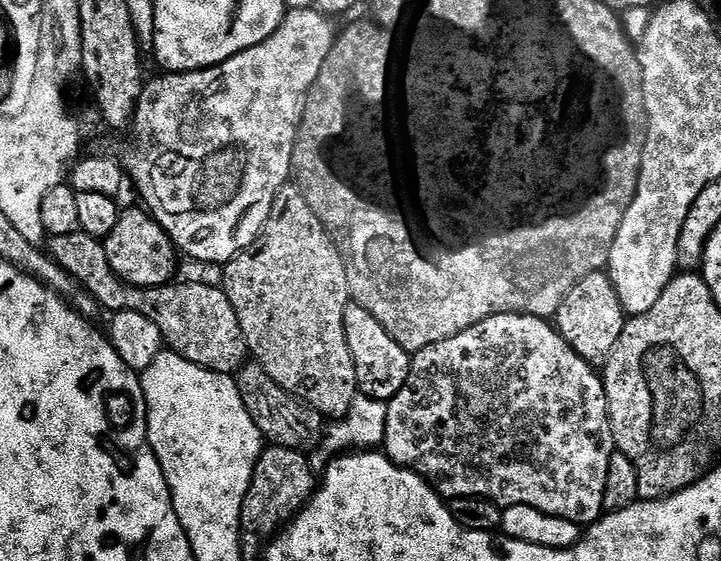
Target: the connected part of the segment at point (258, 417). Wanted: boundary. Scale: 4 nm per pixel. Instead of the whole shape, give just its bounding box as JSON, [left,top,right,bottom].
[235,364,326,450]

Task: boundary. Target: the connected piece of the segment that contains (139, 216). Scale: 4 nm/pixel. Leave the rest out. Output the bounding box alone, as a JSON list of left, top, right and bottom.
[103,207,178,288]

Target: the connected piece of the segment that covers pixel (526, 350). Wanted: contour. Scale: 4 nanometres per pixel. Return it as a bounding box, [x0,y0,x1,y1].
[382,312,614,526]

